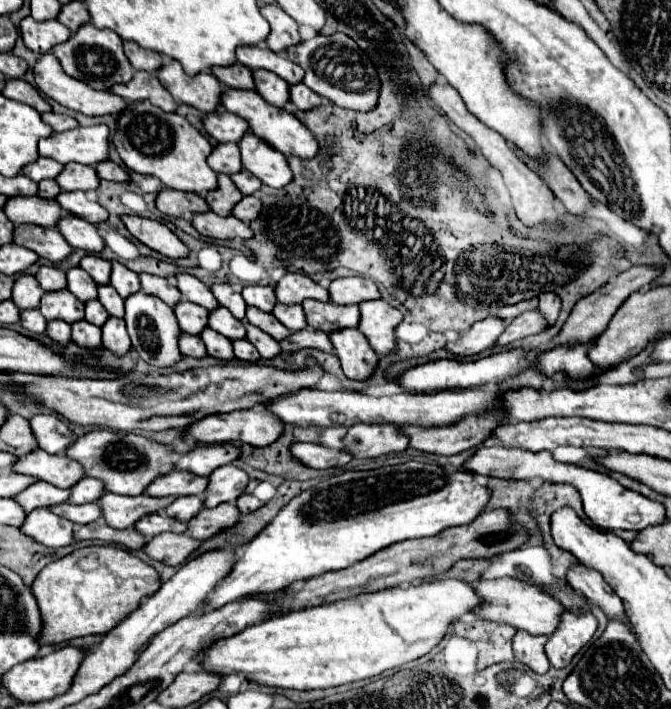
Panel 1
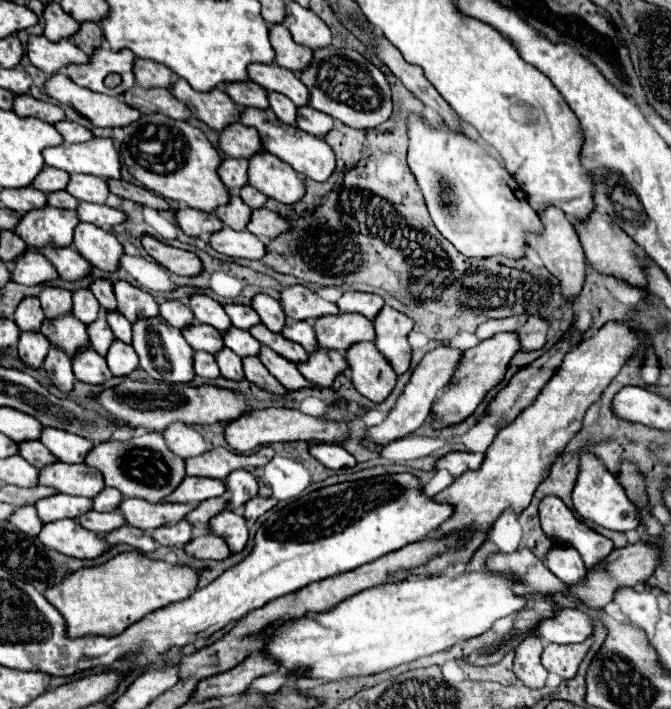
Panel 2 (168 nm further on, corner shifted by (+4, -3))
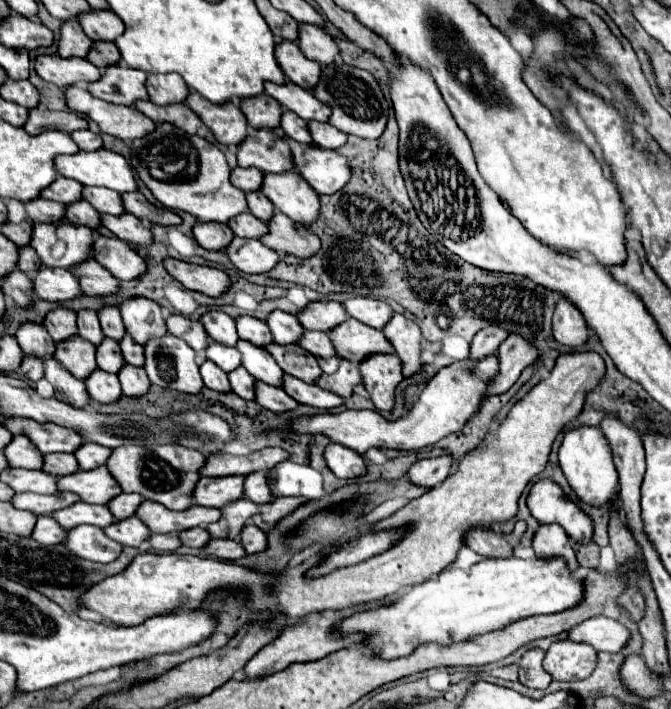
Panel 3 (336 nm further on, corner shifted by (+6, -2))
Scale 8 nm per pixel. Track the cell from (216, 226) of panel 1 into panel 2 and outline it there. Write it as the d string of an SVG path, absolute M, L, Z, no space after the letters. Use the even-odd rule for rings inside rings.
M224 227L220 233L214 233L210 239L210 245L228 257L234 259L248 259L248 261L260 261L266 255L266 245L256 235L244 231L236 233L234 229Z

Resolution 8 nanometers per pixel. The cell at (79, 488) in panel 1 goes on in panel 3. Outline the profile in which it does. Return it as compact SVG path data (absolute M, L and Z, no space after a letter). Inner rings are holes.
M122 492L122 496L114 496L114 500L110 500L110 504L106 504L106 506L108 506L108 510L110 510L118 520L122 520L122 518L132 516L142 500L144 500L144 498L142 498L140 494L126 494L126 492Z

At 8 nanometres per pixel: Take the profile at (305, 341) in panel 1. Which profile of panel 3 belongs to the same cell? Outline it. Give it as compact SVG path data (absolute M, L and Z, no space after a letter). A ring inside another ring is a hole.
M340 360L338 372L334 372L332 376L322 374L316 384L318 384L320 388L326 388L326 390L336 392L336 394L342 396L342 398L350 398L352 388L354 388L356 384L360 384L358 364L350 364L348 360Z

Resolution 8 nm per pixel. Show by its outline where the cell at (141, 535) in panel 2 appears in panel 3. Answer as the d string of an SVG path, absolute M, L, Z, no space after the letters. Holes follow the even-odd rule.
M150 534L146 542L150 542L154 550L170 550L170 552L180 546L180 540L176 534Z

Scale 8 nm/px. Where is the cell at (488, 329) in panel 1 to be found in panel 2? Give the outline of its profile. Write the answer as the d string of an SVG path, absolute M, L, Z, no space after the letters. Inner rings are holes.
M444 345L428 351L424 355L424 359L418 363L418 367L414 369L410 381L406 383L402 395L398 397L398 401L394 405L394 409L388 413L388 417L378 427L370 427L368 429L368 437L374 443L386 445L390 441L396 441L396 439L402 439L402 437L408 437L410 433L414 433L428 419L430 409L432 409L432 403L436 401L436 397L442 393L442 389L452 379L452 373L454 373L460 357L462 357L460 351L456 351L452 347L444 347Z

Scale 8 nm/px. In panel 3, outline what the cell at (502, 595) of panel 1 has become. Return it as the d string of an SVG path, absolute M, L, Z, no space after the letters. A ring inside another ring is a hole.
M606 616L588 618L582 624L568 630L568 638L572 642L584 642L604 652L618 652L630 638L630 632L616 620Z

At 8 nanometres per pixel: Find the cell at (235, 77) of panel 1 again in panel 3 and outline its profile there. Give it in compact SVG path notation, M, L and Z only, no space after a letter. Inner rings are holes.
M268 94L254 96L254 100L242 100L240 110L248 118L252 128L278 128L282 106Z

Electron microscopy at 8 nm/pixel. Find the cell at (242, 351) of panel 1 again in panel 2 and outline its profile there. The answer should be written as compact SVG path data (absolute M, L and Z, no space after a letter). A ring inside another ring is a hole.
M244 357L242 363L244 363L246 379L248 379L250 383L254 383L254 385L258 385L260 389L270 391L270 393L274 393L274 395L286 395L286 393L288 393L288 389L284 389L284 387L276 381L276 377L272 377L272 375L268 373L268 369L266 369L256 357Z

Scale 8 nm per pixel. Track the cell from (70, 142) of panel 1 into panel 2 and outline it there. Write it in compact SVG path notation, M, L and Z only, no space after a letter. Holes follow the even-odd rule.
M94 137L92 141L44 149L46 165L72 173L94 175L100 179L120 179L120 155L112 139Z

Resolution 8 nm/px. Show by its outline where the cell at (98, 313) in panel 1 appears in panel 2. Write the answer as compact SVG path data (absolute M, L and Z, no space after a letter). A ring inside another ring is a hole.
M104 313L92 325L88 325L88 335L90 335L92 349L96 353L100 353L102 357L106 357L106 353L108 353L112 341L114 341L114 333L112 333L112 329L110 329Z

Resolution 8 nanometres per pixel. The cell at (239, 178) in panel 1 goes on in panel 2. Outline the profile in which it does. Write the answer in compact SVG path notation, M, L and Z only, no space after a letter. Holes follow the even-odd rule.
M246 185L246 187L240 191L240 197L242 197L252 209L260 209L260 207L266 203L266 197L264 197L260 191L256 191L254 187L250 187L250 185Z

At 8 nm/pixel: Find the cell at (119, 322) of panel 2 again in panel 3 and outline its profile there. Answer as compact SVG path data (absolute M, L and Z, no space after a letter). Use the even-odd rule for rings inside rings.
M126 334L126 336L120 340L120 348L122 348L124 360L126 360L128 364L132 364L132 366L142 366L142 364L144 364L144 350L142 350L142 346L140 346L136 340L132 340L132 336Z

